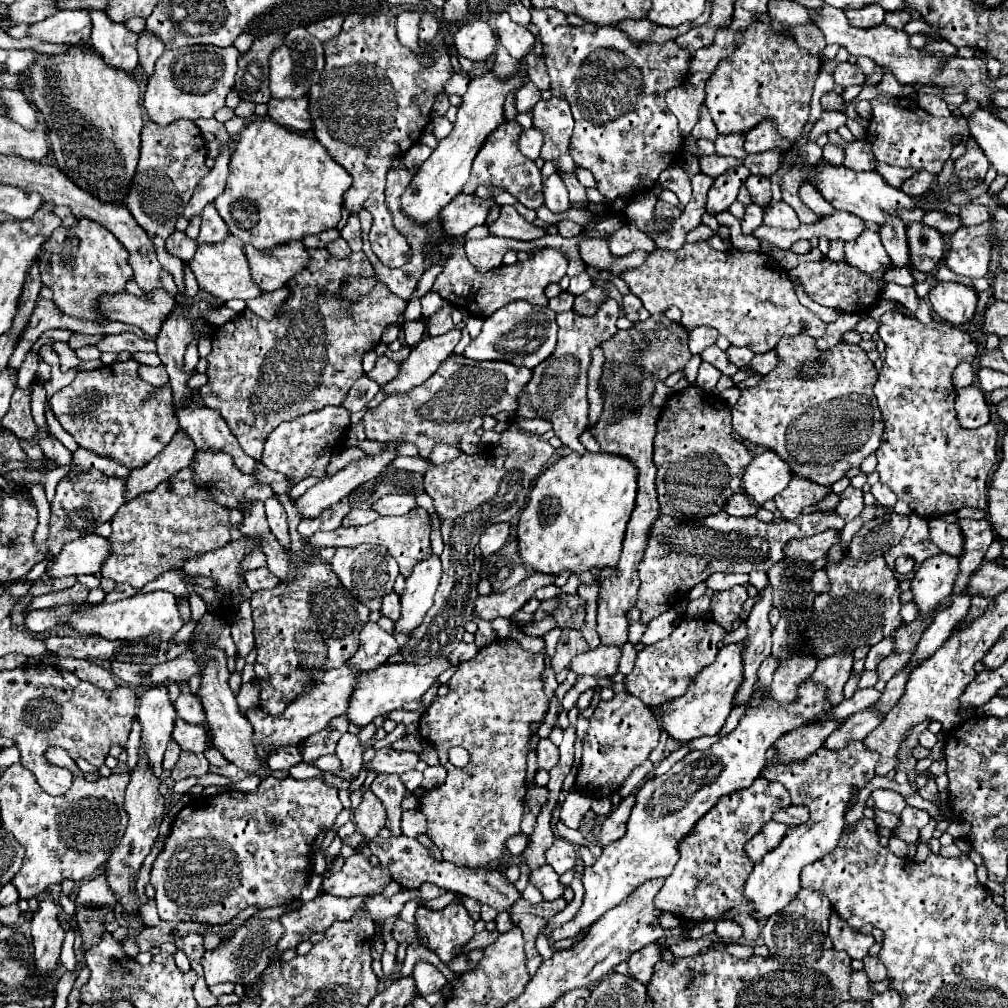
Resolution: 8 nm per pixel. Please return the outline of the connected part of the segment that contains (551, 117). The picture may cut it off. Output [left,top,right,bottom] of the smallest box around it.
[533,98,577,174]

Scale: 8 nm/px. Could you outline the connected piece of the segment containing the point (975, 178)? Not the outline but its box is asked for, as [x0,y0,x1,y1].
[955,138,989,182]

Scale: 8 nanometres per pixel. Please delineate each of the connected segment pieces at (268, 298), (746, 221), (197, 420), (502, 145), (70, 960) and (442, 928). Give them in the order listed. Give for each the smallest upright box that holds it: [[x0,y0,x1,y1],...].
[[247,288,289,320],[740,203,763,235],[173,400,259,474],[469,122,543,208],[60,929,77,972],[415,906,475,964]]

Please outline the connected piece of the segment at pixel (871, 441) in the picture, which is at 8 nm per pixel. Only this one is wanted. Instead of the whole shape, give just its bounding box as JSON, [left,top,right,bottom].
[733,334,885,486]

